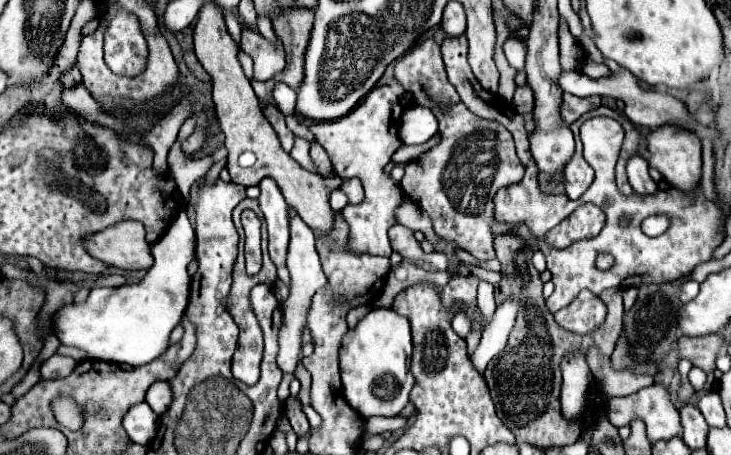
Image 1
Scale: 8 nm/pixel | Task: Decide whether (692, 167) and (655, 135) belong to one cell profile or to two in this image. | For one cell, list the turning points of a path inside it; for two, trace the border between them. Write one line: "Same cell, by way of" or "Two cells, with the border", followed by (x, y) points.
Same cell, by way of (675, 153)

